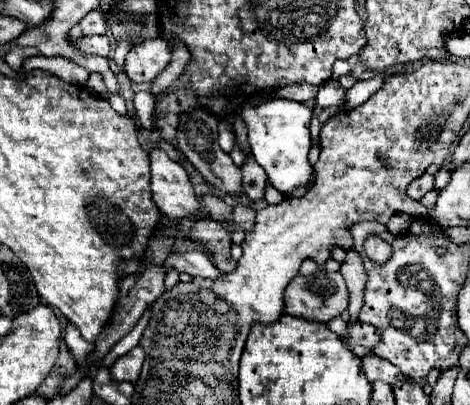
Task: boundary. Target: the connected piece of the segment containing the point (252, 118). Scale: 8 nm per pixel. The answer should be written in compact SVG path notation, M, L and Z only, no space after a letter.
M272 98L258 106L246 104L238 112L238 116L248 128L250 150L256 162L266 170L272 186L284 196L302 196L314 178L314 170L308 162L312 110L302 102L294 102L288 98Z

